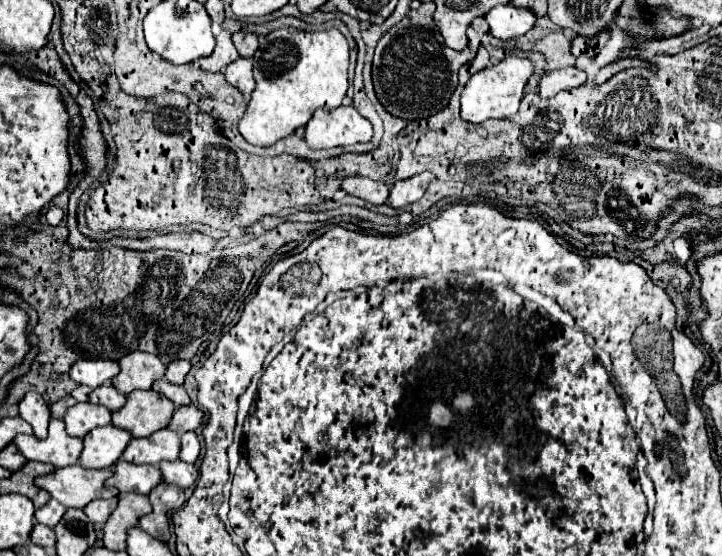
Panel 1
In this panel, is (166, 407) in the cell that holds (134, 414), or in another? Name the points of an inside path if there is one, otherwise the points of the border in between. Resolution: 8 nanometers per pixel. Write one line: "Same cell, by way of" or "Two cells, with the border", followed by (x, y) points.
Same cell, by way of (150, 415)

